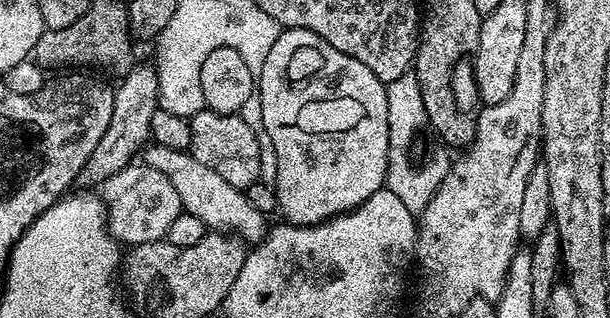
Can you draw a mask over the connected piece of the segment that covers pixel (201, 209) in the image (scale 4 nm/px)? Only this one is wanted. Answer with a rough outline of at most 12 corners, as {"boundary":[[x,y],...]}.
{"boundary":[[145,144],[180,208],[245,243],[266,236],[265,214],[191,152]]}

